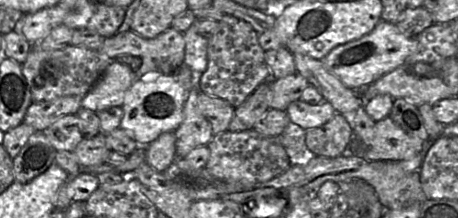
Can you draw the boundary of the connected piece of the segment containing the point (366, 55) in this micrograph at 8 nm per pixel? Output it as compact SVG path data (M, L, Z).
M381 20L369 34L335 47L321 61L346 87L359 90L402 65L416 47L416 37L408 37L395 23Z

